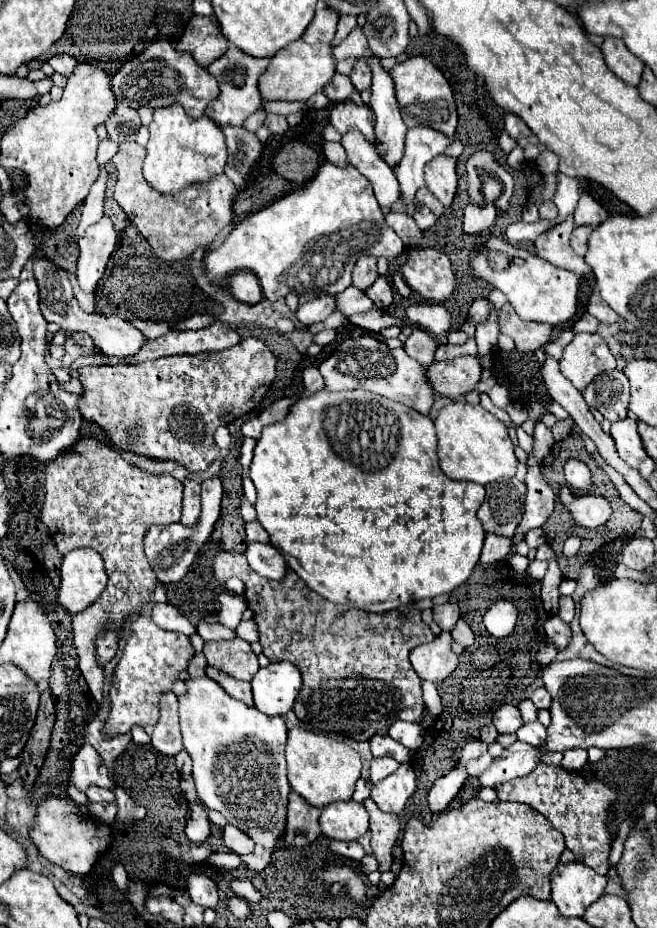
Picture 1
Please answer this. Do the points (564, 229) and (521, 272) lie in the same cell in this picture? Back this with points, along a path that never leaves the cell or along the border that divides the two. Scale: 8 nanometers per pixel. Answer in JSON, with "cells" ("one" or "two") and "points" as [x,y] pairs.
{"cells":"two","points":[[533,250],[535,254],[543,257],[552,265],[572,271],[581,280]]}

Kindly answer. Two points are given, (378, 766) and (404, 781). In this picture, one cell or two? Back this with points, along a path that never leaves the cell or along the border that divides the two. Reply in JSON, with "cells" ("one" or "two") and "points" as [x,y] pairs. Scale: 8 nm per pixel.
{"cells":"two","points":[[373,784],[379,783],[380,781],[382,781],[382,779],[388,777],[388,775],[394,774],[401,764]]}

